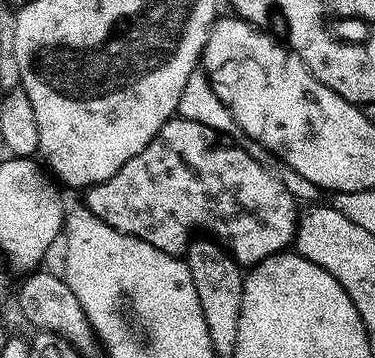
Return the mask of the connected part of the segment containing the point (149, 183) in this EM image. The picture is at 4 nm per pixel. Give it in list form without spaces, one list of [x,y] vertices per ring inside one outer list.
[[[174,118],[157,134],[154,142],[150,146],[146,146],[146,150],[142,150],[142,154],[138,154],[138,158],[130,158],[130,162],[126,162],[126,166],[122,166],[122,170],[118,170],[118,174],[114,174],[114,178],[110,178],[98,186],[87,189],[86,196],[88,196],[88,201],[86,201],[86,207],[88,211],[94,213],[98,218],[102,218],[110,226],[114,226],[122,234],[144,240],[150,246],[154,246],[171,256],[183,257],[187,253],[190,241],[194,236],[192,235],[192,231],[195,228],[202,232],[200,234],[207,234],[209,237],[219,241],[244,270],[251,270],[256,265],[266,262],[272,256],[287,253],[296,243],[296,230],[300,227],[302,219],[301,205],[294,194],[287,189],[287,186],[285,186],[281,177],[276,172],[275,174],[272,173],[262,161],[255,160],[246,149],[239,148],[236,144],[228,144],[228,139],[229,137],[225,133],[215,132],[210,126],[202,126],[199,120]]]

